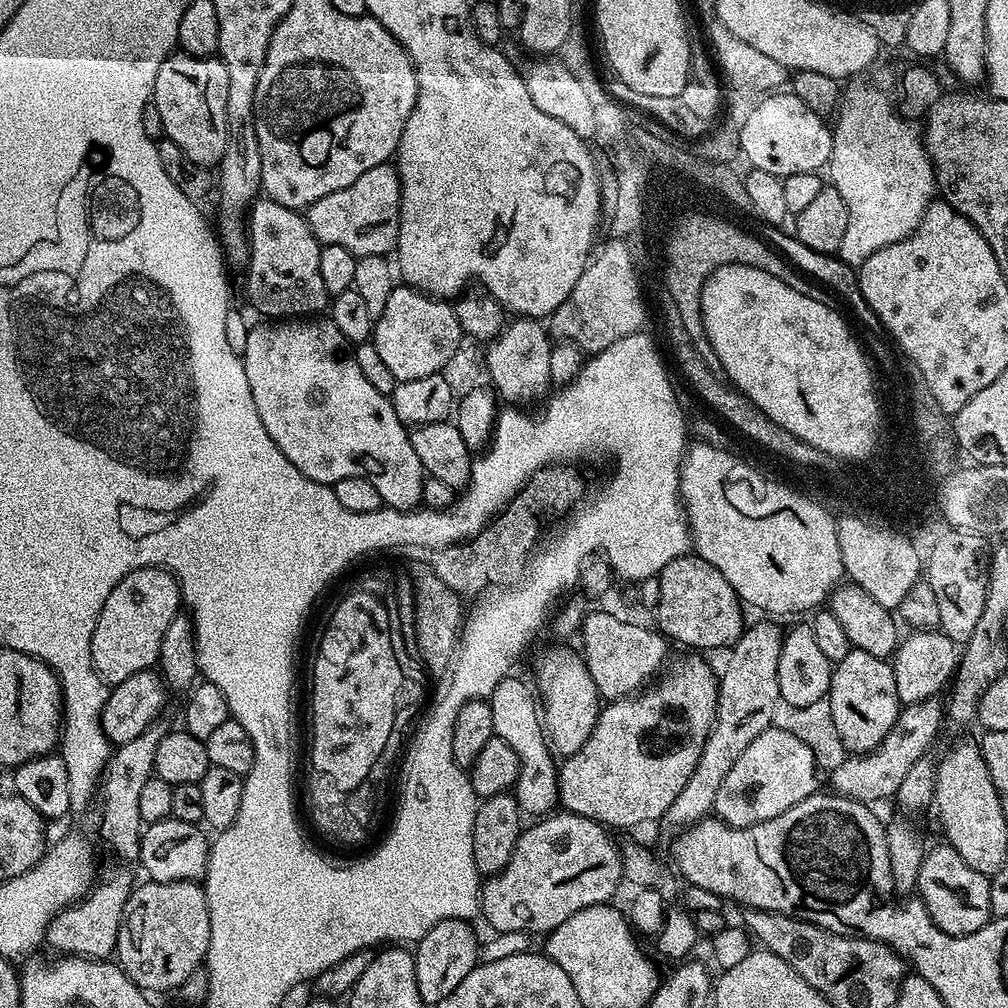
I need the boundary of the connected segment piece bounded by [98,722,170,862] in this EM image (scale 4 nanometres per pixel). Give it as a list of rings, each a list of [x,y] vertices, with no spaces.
[[[163,722],[152,723],[146,731],[138,734],[131,742],[119,745],[104,767],[98,789],[98,805],[100,804],[100,836],[104,844],[116,856],[132,862],[140,859],[140,837],[142,821],[138,814],[138,797],[142,786],[154,775],[154,754],[158,750],[158,742],[170,731],[169,725]]]

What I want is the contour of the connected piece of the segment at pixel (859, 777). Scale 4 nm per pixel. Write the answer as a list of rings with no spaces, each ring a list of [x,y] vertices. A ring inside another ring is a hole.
[[[939,699],[924,700],[921,704],[905,704],[900,709],[896,725],[886,734],[874,751],[849,755],[832,772],[830,780],[837,795],[846,796],[860,803],[875,804],[884,798],[895,797],[898,786],[906,779],[910,766],[918,758],[929,755],[932,742],[946,724],[946,708]]]

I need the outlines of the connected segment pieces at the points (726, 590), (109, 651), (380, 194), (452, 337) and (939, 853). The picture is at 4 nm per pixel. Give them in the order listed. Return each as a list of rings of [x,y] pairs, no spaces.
[[[695,554],[679,556],[674,558],[674,562],[666,562],[666,566],[662,566],[654,611],[655,627],[669,641],[677,640],[678,643],[685,644],[688,647],[685,649],[688,650],[727,649],[736,643],[746,627],[745,609],[734,586],[730,586],[730,582],[726,582],[726,578],[722,578],[722,573],[714,570],[710,562]]]
[[[139,568],[126,574],[106,598],[92,635],[92,665],[105,684],[115,686],[134,674],[149,671],[160,659],[166,626],[174,622],[181,608],[180,584],[168,569]]]
[[[391,163],[366,170],[362,178],[350,182],[346,190],[334,190],[326,198],[318,198],[306,210],[310,230],[321,245],[346,246],[356,257],[387,257],[396,247],[400,221],[400,175]]]
[[[407,286],[393,287],[390,299],[382,314],[374,322],[371,344],[378,350],[382,363],[394,374],[396,381],[426,378],[435,372],[441,373],[450,361],[462,341],[460,323],[456,317],[455,307],[447,299],[427,296],[425,292],[418,292],[415,288]]]
[[[939,842],[927,849],[924,861],[918,870],[916,892],[918,899],[926,906],[930,918],[946,934],[965,936],[974,930],[982,930],[988,921],[993,919],[990,910],[990,879],[978,874],[978,870],[970,870],[966,862],[962,862],[962,854],[954,850],[947,842]]]

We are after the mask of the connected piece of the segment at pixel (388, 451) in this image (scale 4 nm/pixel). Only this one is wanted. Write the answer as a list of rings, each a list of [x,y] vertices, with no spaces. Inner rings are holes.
[[[284,318],[279,322],[260,323],[264,324],[253,323],[249,327],[246,350],[242,359],[246,370],[246,382],[250,382],[250,394],[254,394],[254,406],[258,410],[258,418],[262,418],[262,426],[266,426],[266,434],[270,434],[270,438],[274,438],[274,446],[278,446],[278,450],[282,450],[282,454],[286,458],[290,458],[290,462],[294,462],[294,466],[298,466],[298,470],[302,470],[302,474],[306,474],[306,478],[310,478],[314,482],[331,486],[342,478],[354,478],[355,476],[367,478],[376,487],[378,494],[382,494],[387,507],[406,513],[411,513],[412,508],[420,508],[426,473],[422,462],[418,462],[418,454],[414,454],[414,446],[410,446],[409,429],[398,418],[398,414],[394,414],[391,399],[378,394],[378,390],[374,390],[374,386],[370,386],[370,381],[363,376],[362,370],[358,370],[355,355],[346,347],[344,335],[338,330],[338,326],[334,326],[331,319],[328,318]]]

